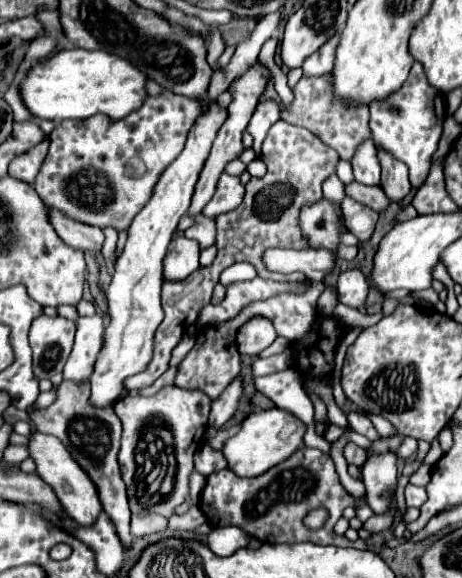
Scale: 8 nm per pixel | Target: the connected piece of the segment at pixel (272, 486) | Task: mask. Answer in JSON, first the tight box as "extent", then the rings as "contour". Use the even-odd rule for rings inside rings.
{"extent":[199,447,367,549],"contour":[[[301,447],[293,457],[279,463],[277,467],[269,469],[265,475],[253,479],[241,479],[233,475],[233,471],[223,469],[207,477],[207,487],[201,493],[199,509],[205,511],[209,525],[213,527],[227,527],[235,525],[241,527],[249,537],[261,539],[265,543],[317,543],[317,545],[335,545],[335,547],[355,547],[367,549],[367,541],[357,539],[349,541],[343,535],[335,535],[333,525],[343,513],[345,507],[361,507],[366,505],[366,497],[353,497],[345,491],[335,471],[333,459],[311,447]],[[313,509],[327,509],[329,517],[323,527],[309,529],[303,519]]]}

